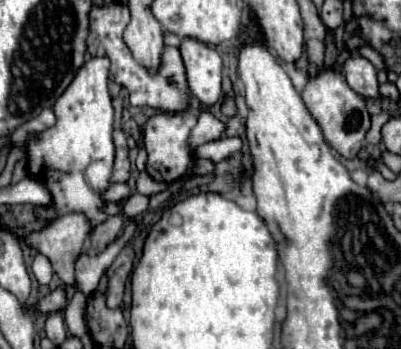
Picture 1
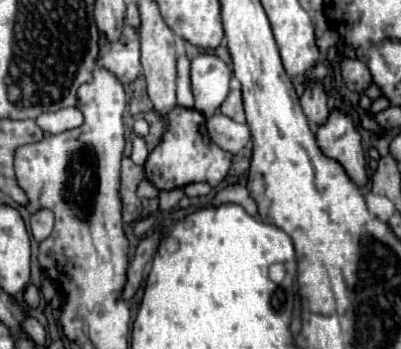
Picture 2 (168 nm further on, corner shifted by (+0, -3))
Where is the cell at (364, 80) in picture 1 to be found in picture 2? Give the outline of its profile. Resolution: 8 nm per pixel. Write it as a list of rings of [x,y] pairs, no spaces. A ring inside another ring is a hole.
[[[345,58],[341,64],[341,74],[343,74],[347,88],[353,92],[365,92],[373,84],[373,76],[361,60]]]

